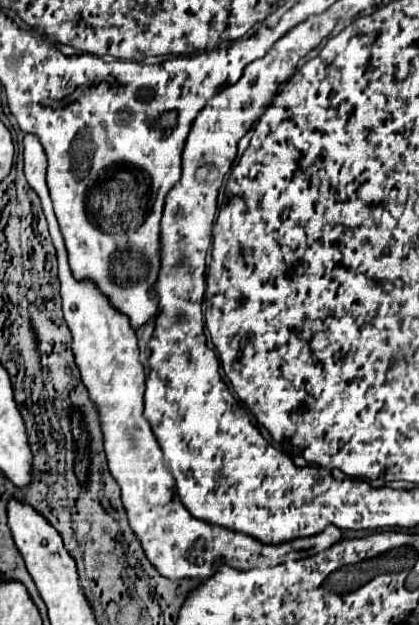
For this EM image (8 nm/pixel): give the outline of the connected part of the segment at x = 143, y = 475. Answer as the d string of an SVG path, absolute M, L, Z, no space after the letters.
M25 134L23 146L25 146L25 176L29 186L41 198L43 212L49 222L49 234L57 250L63 314L73 332L75 362L81 370L83 384L89 388L91 400L99 408L109 470L121 486L121 500L127 510L129 524L135 536L141 540L143 550L151 560L151 564L155 564L157 570L171 580L185 578L185 576L205 580L209 578L209 574L213 574L211 562L217 562L217 558L223 558L221 552L235 550L233 546L241 546L241 552L249 552L249 568L257 568L257 566L275 566L289 560L307 558L341 540L343 532L331 526L323 534L317 534L311 538L297 538L281 544L261 544L251 536L231 532L221 526L211 526L187 512L187 508L183 506L183 502L175 492L175 482L163 464L163 454L151 432L151 426L143 418L145 374L143 374L143 364L139 360L135 330L129 324L129 318L111 306L109 298L105 298L105 294L99 290L99 286L95 286L95 282L91 282L89 278L77 280L71 274L71 268L67 262L67 250L63 244L57 218L53 214L53 204L45 182L47 158L45 158L43 146L35 134Z

